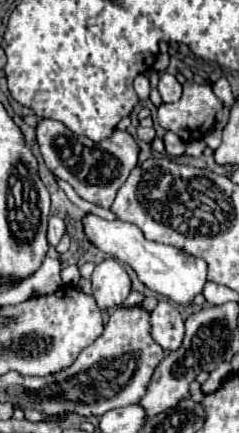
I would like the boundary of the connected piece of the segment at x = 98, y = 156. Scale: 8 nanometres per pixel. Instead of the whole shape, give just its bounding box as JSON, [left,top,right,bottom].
[36,118,140,208]

